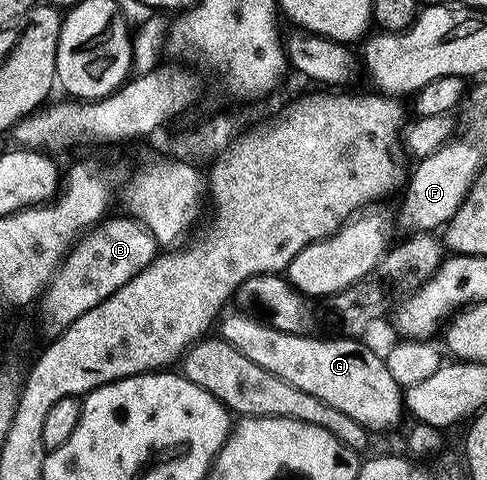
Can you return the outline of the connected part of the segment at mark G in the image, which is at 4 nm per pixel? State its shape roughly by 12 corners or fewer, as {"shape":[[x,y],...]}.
{"shape":[[223,312],[221,340],[367,431],[404,389],[361,340],[285,333]]}

